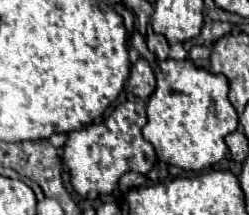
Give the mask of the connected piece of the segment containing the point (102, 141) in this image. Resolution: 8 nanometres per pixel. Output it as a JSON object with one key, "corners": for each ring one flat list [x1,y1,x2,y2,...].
{"corners":[[126,101,118,105,108,119,92,123,80,131,72,131,66,145,62,147,62,161,70,169,74,191,84,199,96,199,100,195,112,195,118,187,118,179,126,171,148,173,156,163,156,153,154,147,142,137,144,125,146,105]]}

